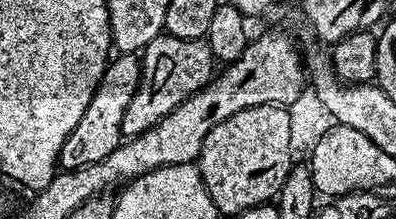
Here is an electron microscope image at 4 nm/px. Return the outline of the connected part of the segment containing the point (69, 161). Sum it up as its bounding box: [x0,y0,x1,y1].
[58,53,141,170]

